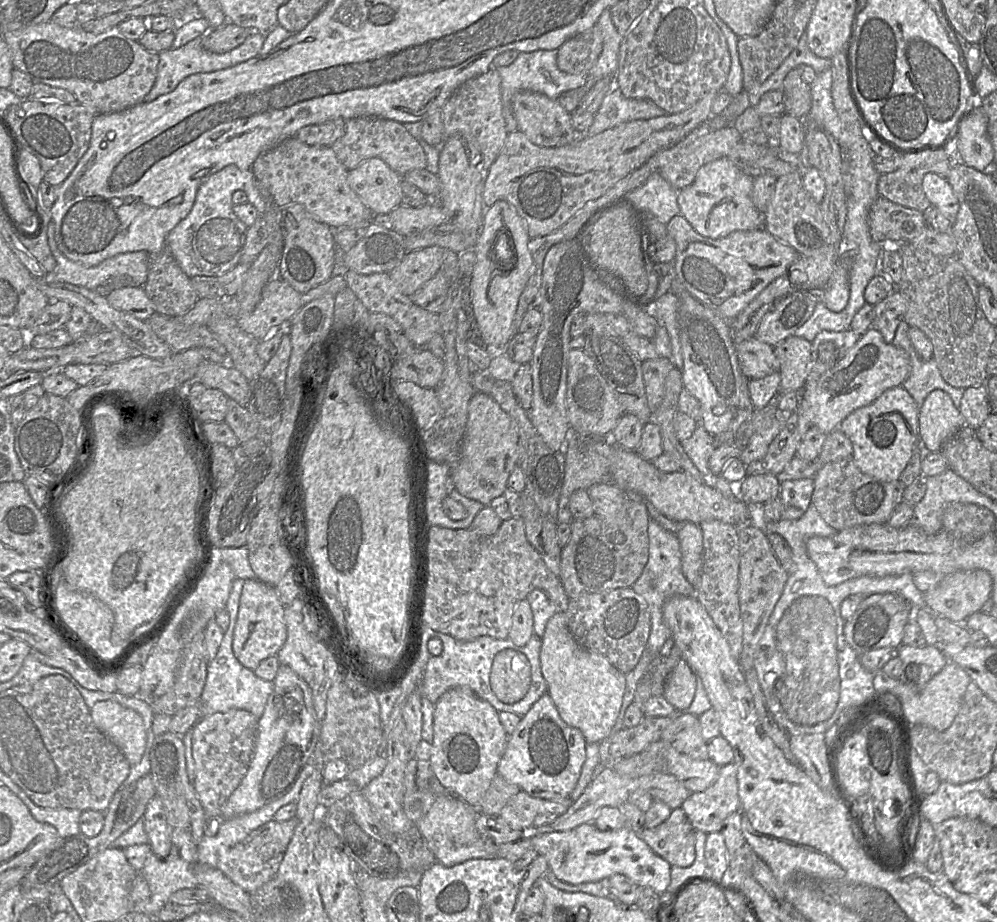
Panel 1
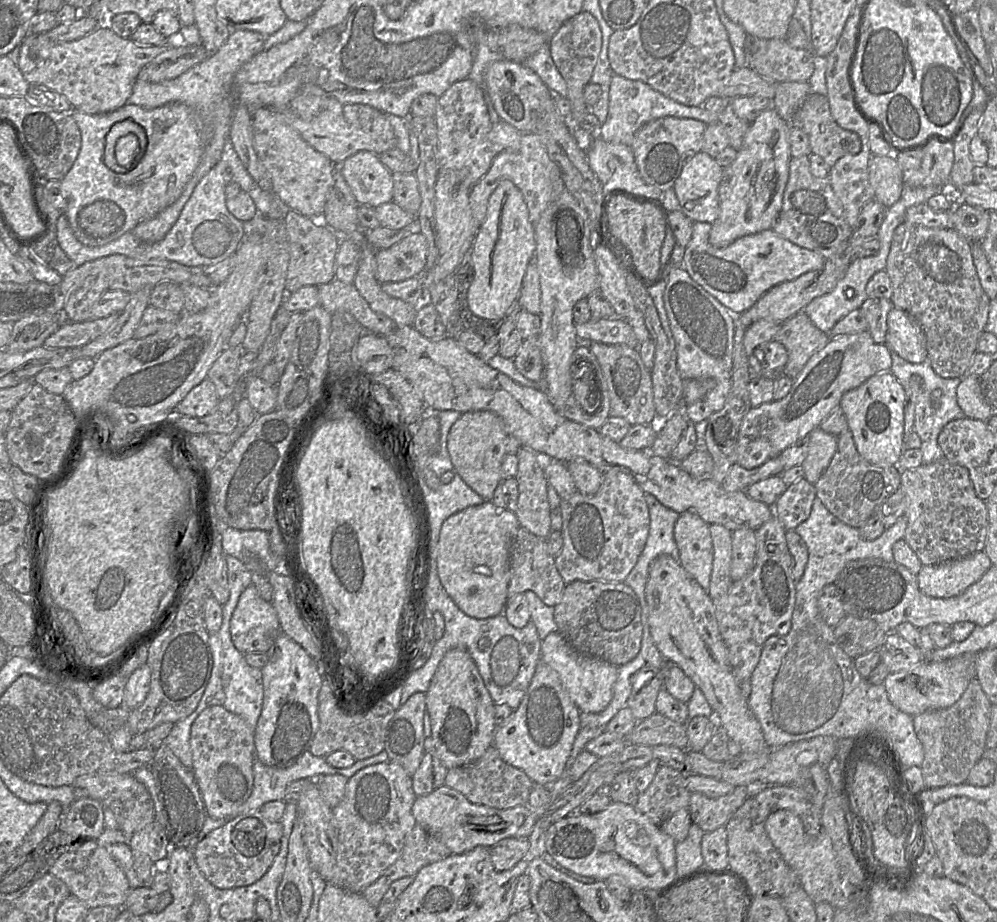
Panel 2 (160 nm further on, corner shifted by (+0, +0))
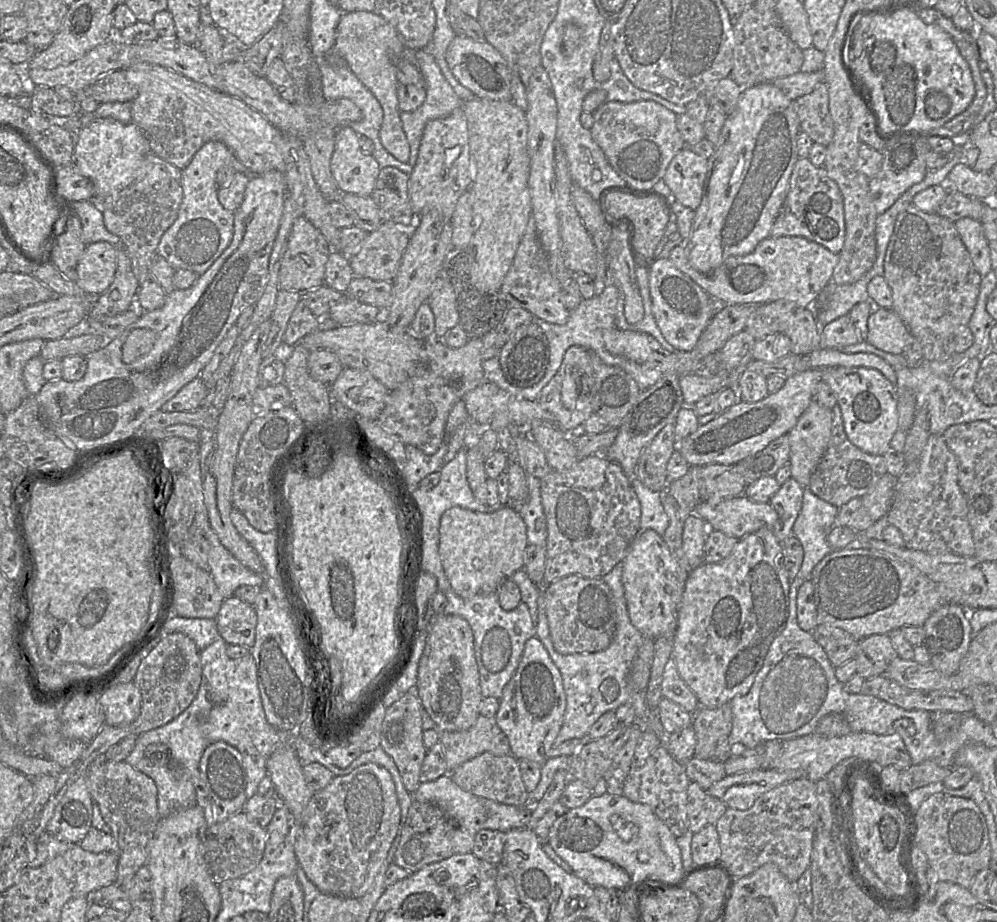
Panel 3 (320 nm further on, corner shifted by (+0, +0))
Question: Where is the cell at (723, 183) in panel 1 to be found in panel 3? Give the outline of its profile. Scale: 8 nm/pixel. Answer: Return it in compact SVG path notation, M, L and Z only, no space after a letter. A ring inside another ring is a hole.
M687 147L678 151L663 177L672 193L672 200L695 211L702 200L707 171L707 158Z

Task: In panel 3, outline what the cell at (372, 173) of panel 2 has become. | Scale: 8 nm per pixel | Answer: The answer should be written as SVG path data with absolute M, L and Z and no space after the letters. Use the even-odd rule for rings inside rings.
M349 125L340 127L335 133L335 145L330 168L341 193L352 193L358 196L371 195L381 169L372 155L363 152L357 133Z

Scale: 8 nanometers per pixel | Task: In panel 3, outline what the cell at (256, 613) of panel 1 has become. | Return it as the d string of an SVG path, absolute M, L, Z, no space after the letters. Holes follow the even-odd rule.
M234 595L225 598L215 621L218 632L226 643L253 647L257 626L257 614L253 605Z

